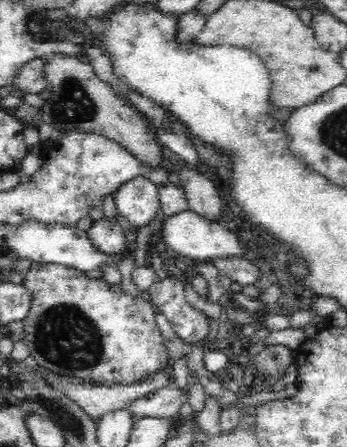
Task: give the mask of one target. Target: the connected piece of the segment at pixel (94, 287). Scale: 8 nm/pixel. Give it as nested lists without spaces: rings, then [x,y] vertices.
[[[32,262],[30,269],[26,275],[23,275],[22,284],[30,290],[32,294],[32,307],[22,320],[23,331],[19,337],[23,340],[29,351],[30,362],[34,365],[49,370],[58,375],[63,375],[69,378],[86,379],[90,385],[102,385],[112,387],[113,385],[132,385],[140,381],[146,381],[150,375],[156,372],[168,371],[167,349],[164,347],[161,331],[155,322],[155,308],[146,297],[146,293],[140,296],[133,297],[126,294],[120,284],[109,284],[103,278],[89,278],[86,272],[72,269],[63,265],[53,263]]]

